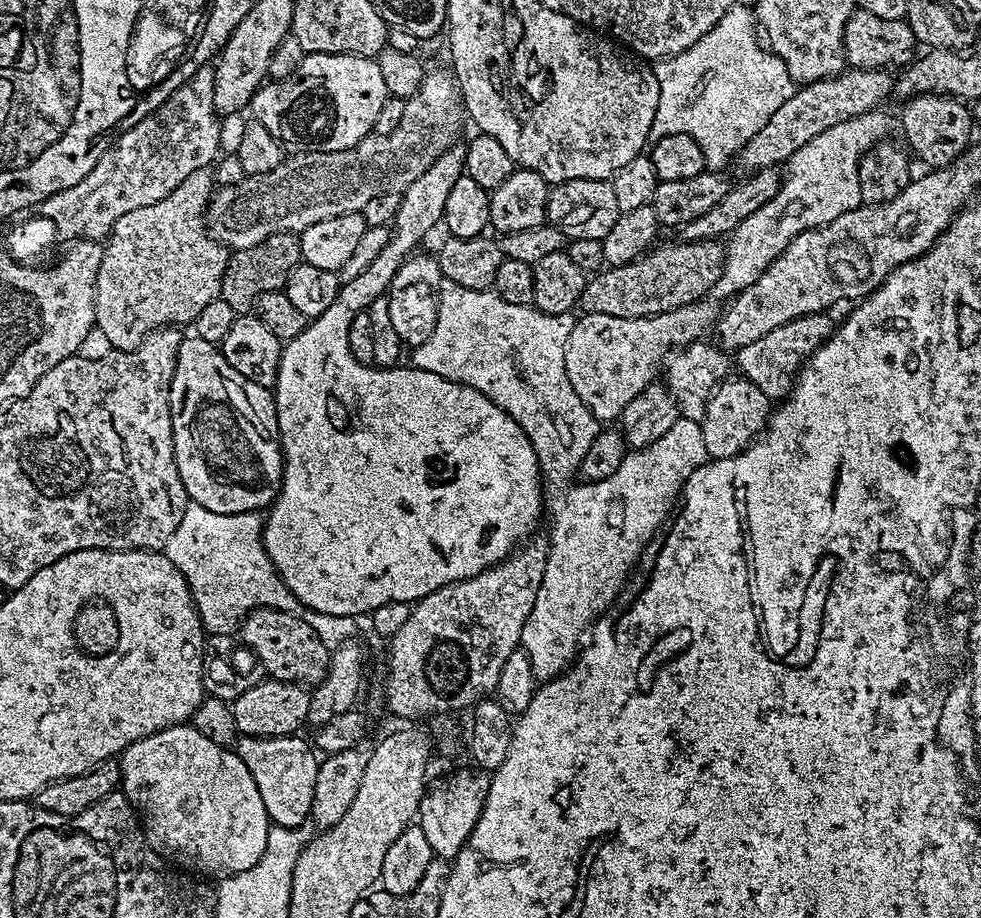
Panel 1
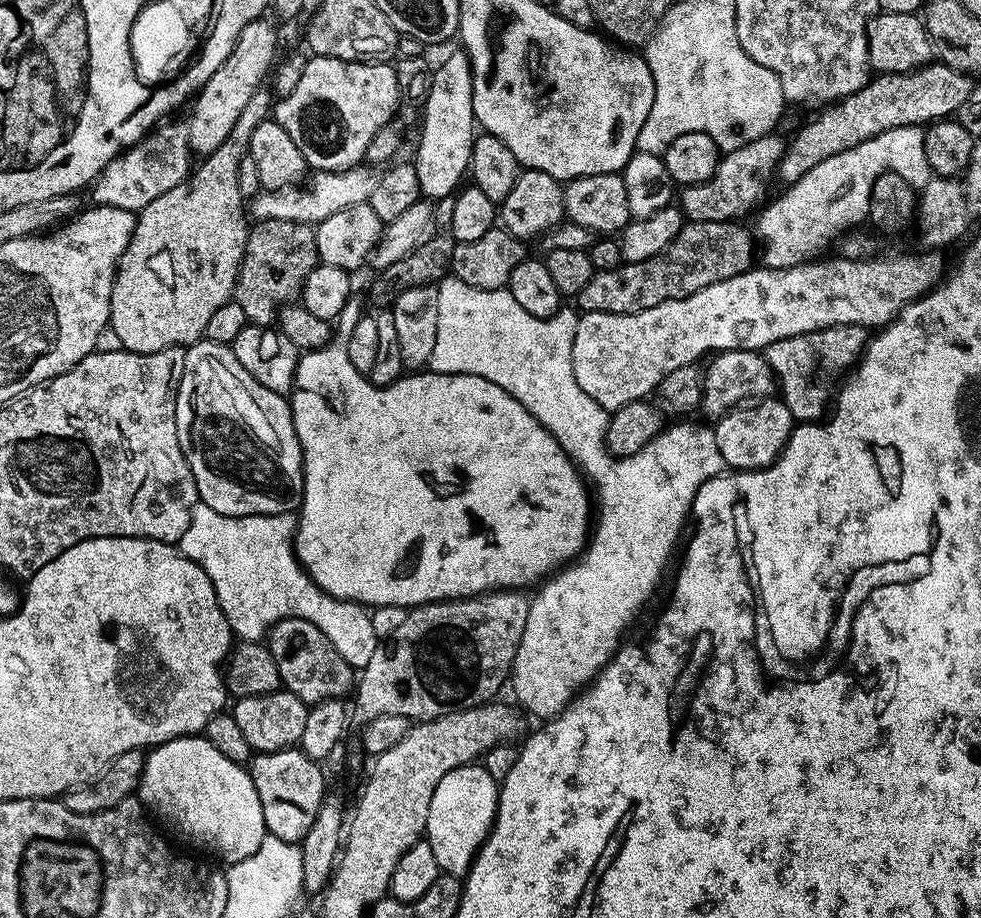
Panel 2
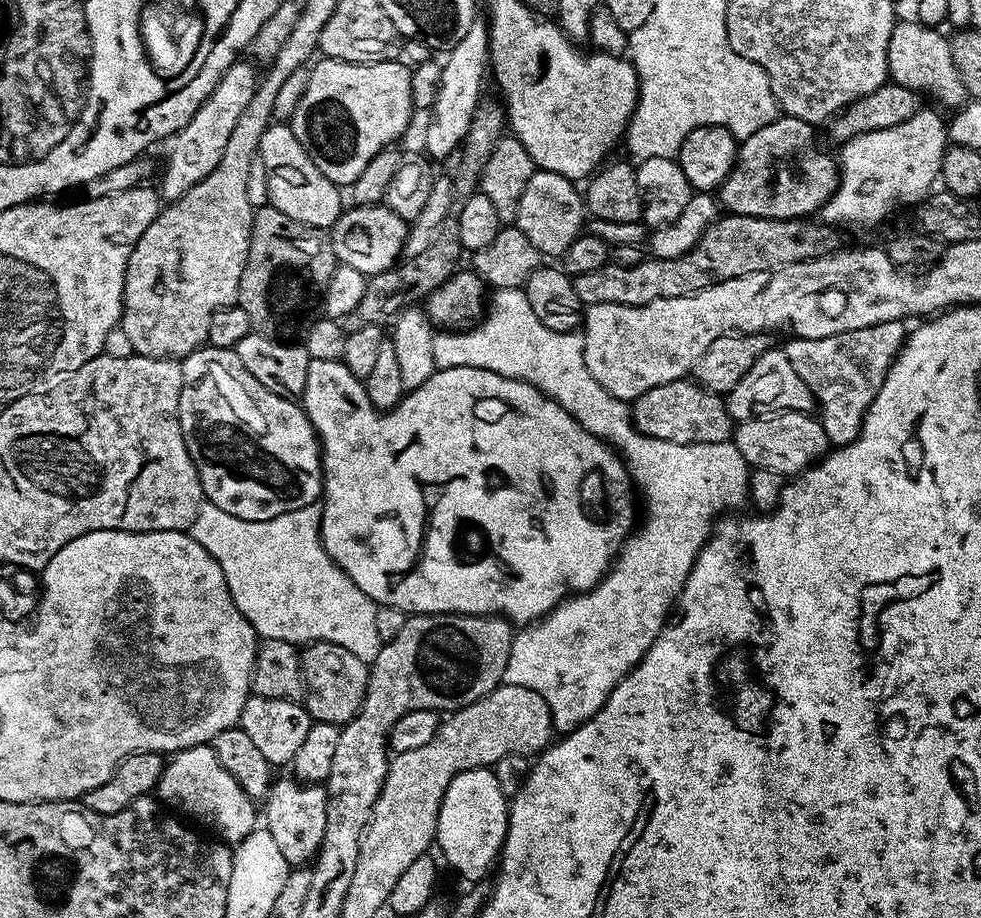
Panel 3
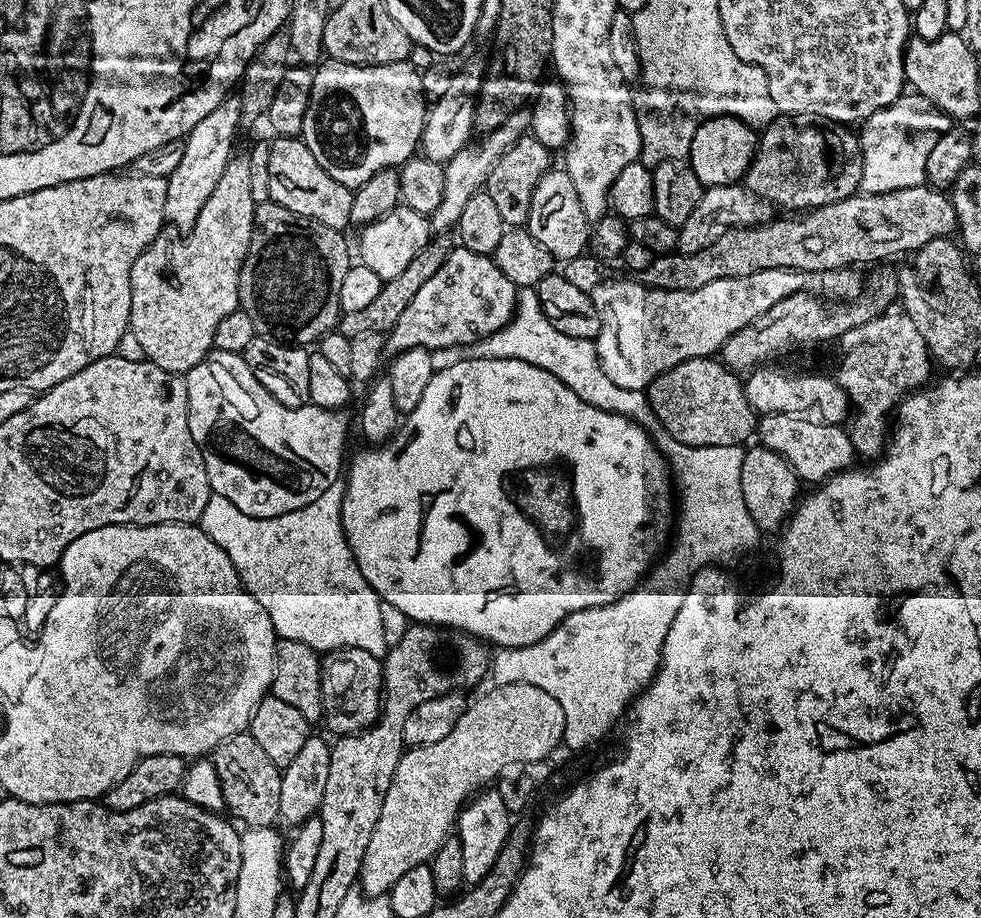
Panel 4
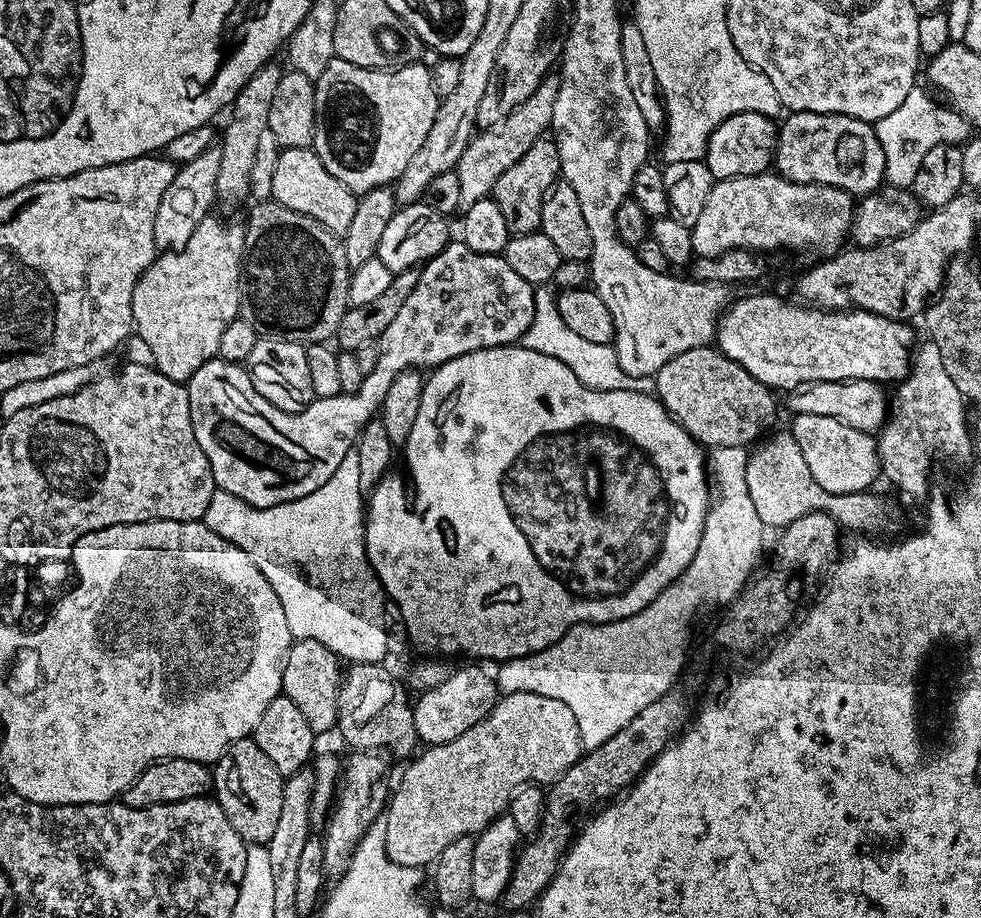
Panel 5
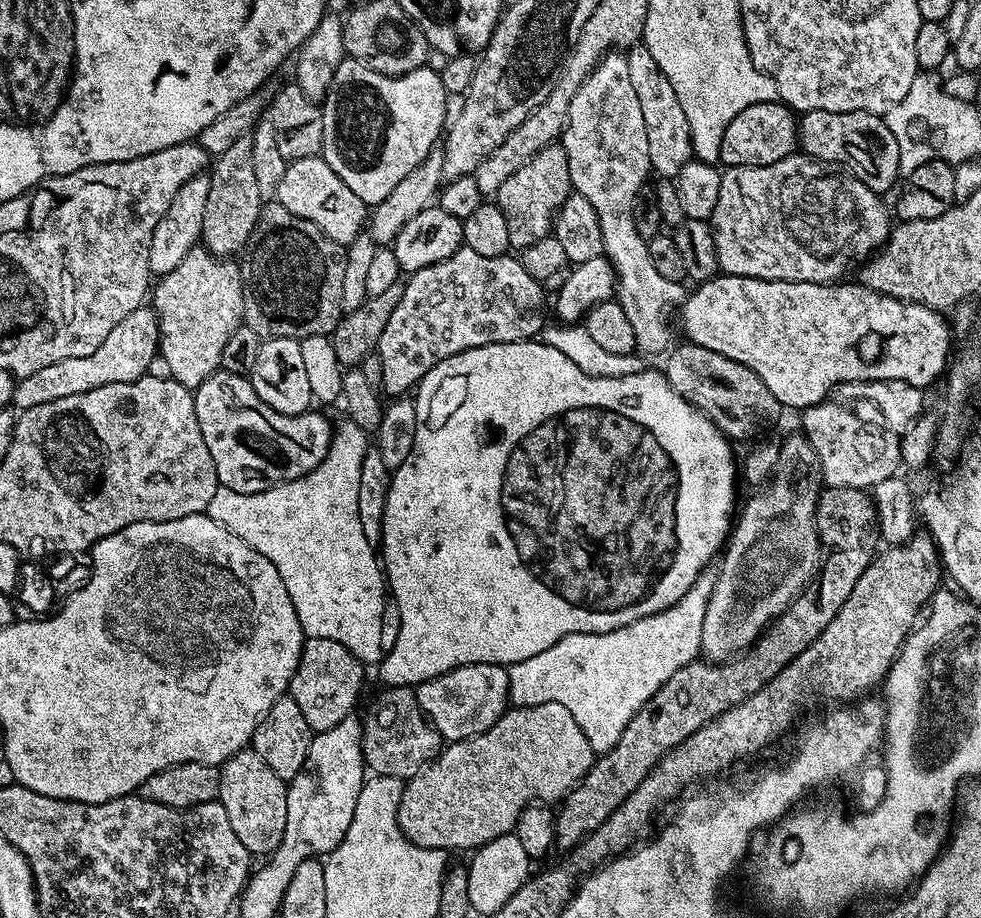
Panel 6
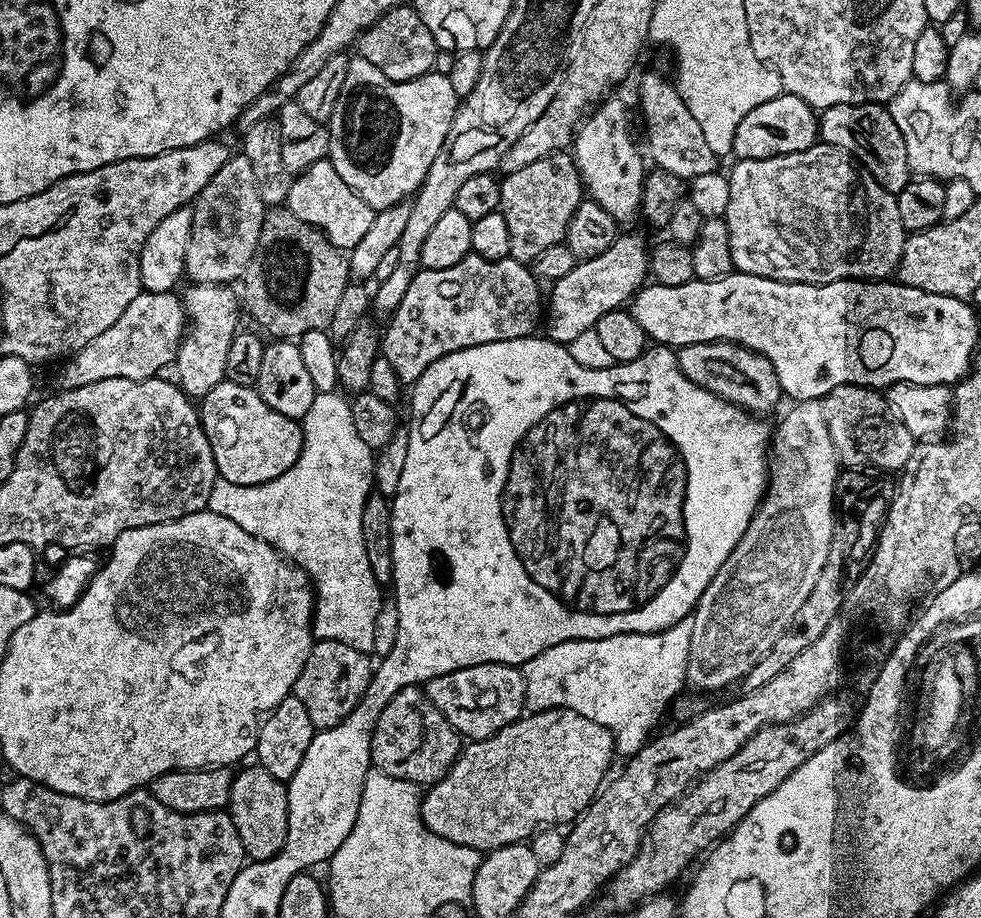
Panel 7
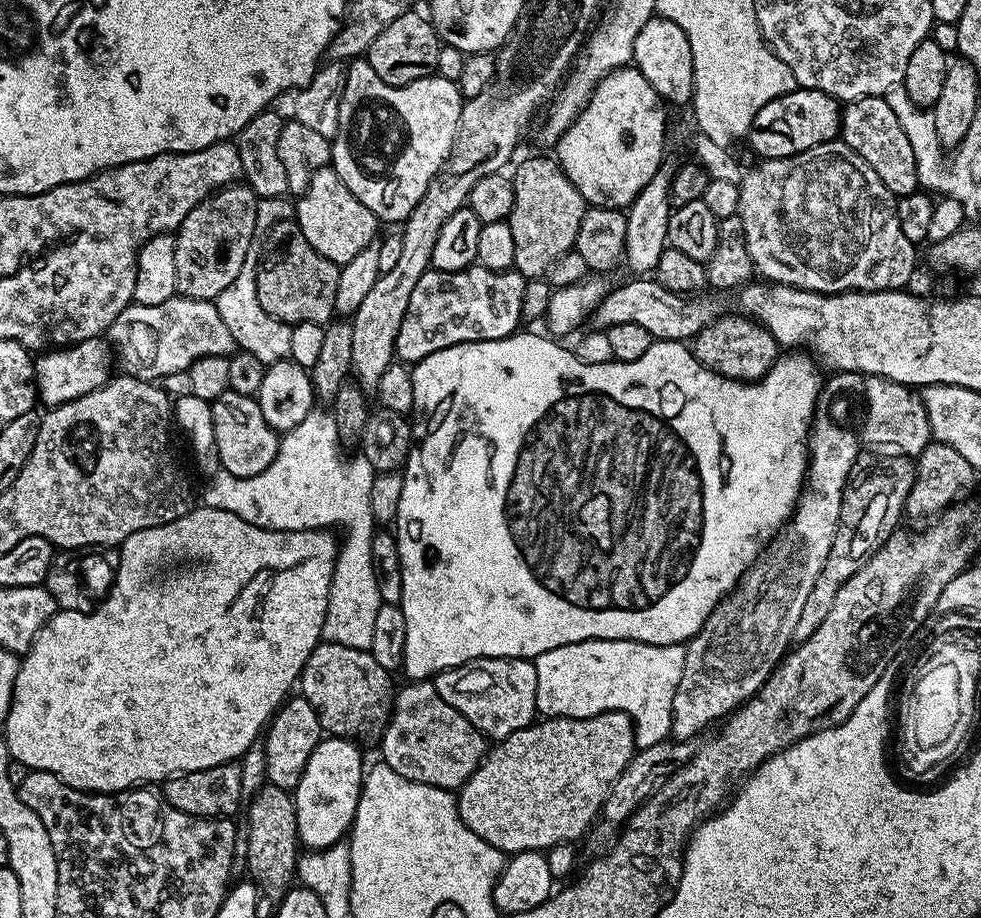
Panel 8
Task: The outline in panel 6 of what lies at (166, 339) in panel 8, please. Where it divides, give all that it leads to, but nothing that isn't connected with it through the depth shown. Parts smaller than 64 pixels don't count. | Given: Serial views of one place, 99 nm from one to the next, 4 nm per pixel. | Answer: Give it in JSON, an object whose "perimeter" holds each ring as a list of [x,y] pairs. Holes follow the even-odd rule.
{"perimeter":[[[148,306],[138,307],[126,314],[126,318],[110,330],[110,334],[106,334],[102,346],[98,346],[94,354],[86,354],[84,358],[66,358],[34,374],[19,377],[12,389],[12,404],[23,410],[30,406],[42,406],[42,402],[70,398],[70,394],[86,394],[86,390],[94,390],[98,386],[134,382],[147,373],[150,362],[158,354],[159,343],[160,326],[155,311]]]}

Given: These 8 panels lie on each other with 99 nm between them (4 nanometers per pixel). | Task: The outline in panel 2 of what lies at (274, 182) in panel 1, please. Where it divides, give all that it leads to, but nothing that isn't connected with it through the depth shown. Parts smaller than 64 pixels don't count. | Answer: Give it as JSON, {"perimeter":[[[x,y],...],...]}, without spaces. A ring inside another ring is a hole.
{"perimeter":[[[368,166],[348,168],[344,172],[316,170],[307,177],[303,186],[262,190],[258,195],[251,197],[250,216],[256,222],[261,220],[289,220],[290,222],[315,226],[320,221],[330,218],[330,214],[338,214],[338,210],[346,210],[355,204],[367,204],[375,185],[376,176],[373,169]]]}

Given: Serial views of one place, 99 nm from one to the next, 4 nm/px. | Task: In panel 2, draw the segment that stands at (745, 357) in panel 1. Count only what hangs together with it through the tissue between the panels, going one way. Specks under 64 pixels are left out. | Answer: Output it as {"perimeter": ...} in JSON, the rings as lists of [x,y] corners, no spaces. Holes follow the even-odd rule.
{"perimeter":[[[857,324],[846,326],[830,326],[820,328],[817,332],[807,332],[779,340],[763,349],[764,361],[772,367],[776,375],[776,383],[782,393],[784,404],[790,410],[793,421],[816,422],[825,415],[824,403],[829,403],[830,392],[820,384],[812,384],[812,364],[824,376],[836,376],[840,371],[851,369],[864,354],[870,339],[869,329]],[[844,368],[844,369],[843,369]],[[824,412],[824,413],[823,413]],[[821,415],[821,416],[820,416]]]}

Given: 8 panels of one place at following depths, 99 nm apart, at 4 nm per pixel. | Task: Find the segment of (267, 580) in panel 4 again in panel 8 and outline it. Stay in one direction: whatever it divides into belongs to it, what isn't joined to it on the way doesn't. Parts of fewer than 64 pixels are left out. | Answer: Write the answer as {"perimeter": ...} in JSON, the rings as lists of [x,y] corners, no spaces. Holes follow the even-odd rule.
{"perimeter":[[[313,406],[310,414],[306,414],[306,418],[302,418],[302,422],[298,422],[298,426],[283,433],[280,449],[274,462],[270,462],[270,466],[266,466],[266,470],[262,470],[262,474],[235,476],[221,470],[207,481],[208,489],[202,492],[202,500],[209,508],[238,514],[238,518],[242,518],[254,526],[262,526],[270,530],[293,532],[294,530],[314,530],[315,528],[329,530],[345,528],[348,531],[348,537],[343,537],[340,552],[336,555],[334,578],[330,586],[330,598],[324,619],[323,639],[330,644],[367,650],[370,646],[370,638],[374,638],[374,617],[378,615],[382,603],[372,561],[374,521],[370,510],[370,490],[374,473],[370,462],[366,462],[363,454],[348,457],[340,453],[342,441],[338,434],[336,419],[327,407],[320,407],[324,406]]]}

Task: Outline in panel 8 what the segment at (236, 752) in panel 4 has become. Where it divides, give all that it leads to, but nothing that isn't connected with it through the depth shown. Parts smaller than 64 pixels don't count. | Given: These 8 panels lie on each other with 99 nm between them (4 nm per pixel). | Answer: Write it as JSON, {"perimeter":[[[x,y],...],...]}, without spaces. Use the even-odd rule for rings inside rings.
{"perimeter":[[[265,783],[263,788],[251,797],[248,808],[248,854],[246,863],[252,871],[251,879],[265,893],[283,897],[289,888],[293,887],[296,876],[296,861],[302,852],[298,822],[296,821],[296,801],[293,793],[287,788],[279,788]]]}

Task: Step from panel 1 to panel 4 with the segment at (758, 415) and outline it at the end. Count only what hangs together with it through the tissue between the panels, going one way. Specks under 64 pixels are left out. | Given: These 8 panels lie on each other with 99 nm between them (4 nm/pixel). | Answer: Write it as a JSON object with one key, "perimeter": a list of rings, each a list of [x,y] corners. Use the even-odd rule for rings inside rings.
{"perimeter":[[[770,414],[758,420],[759,443],[780,455],[801,481],[809,480],[812,486],[819,486],[837,472],[853,467],[854,449],[847,431],[839,424],[806,422],[790,414]]]}

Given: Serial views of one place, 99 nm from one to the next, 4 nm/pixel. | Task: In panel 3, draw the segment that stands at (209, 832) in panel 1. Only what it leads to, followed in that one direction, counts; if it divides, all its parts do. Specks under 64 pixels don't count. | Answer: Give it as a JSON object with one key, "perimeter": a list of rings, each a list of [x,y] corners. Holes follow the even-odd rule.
{"perimeter":[[[208,744],[184,748],[181,752],[175,753],[164,765],[164,773],[156,784],[155,795],[165,805],[173,804],[168,806],[173,809],[181,808],[182,811],[205,820],[217,832],[213,833],[221,841],[232,846],[239,844],[242,838],[246,838],[246,834],[254,827],[253,801],[249,800],[242,786],[238,786],[238,782],[230,778],[226,766],[218,762],[216,751]]]}

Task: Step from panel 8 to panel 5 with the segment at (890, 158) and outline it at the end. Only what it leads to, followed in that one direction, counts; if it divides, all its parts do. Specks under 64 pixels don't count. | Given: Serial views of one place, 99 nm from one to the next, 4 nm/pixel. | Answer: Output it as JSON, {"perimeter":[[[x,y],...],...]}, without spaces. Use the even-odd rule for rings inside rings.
{"perimeter":[[[788,112],[778,124],[774,168],[779,175],[786,176],[790,180],[797,180],[799,184],[834,186],[841,188],[843,192],[849,192],[854,198],[868,196],[885,183],[884,151],[880,148],[875,127],[869,121],[859,120],[853,116]]]}

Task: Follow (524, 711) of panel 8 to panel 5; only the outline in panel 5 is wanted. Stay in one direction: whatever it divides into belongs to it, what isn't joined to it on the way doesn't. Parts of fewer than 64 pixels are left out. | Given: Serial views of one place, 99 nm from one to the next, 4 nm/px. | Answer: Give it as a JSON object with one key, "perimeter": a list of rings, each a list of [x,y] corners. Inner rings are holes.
{"perimeter":[[[476,662],[465,664],[468,664],[465,668],[456,668],[453,672],[451,669],[442,682],[415,697],[412,724],[416,728],[417,741],[428,746],[454,742],[458,734],[466,734],[470,726],[482,722],[482,718],[486,718],[486,714],[496,705],[498,693],[493,673],[483,672],[480,669],[483,667]]]}

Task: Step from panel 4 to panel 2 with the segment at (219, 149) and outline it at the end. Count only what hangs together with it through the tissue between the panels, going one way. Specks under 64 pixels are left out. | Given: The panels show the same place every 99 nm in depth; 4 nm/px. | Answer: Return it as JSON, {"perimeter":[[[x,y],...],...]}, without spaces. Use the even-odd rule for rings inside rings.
{"perimeter":[[[268,18],[247,24],[242,34],[238,34],[234,50],[230,50],[226,62],[222,62],[222,66],[218,66],[218,70],[210,74],[208,81],[194,97],[194,103],[191,105],[192,117],[187,117],[186,123],[190,146],[197,157],[210,155],[214,150],[218,150],[218,146],[222,146],[222,142],[228,140],[230,130],[234,130],[234,122],[238,122],[238,114],[242,114],[243,108],[250,103],[250,98],[254,98],[254,94],[261,91],[263,84],[260,83],[264,79],[264,83],[269,79],[277,63],[275,60],[275,26],[268,21]]]}

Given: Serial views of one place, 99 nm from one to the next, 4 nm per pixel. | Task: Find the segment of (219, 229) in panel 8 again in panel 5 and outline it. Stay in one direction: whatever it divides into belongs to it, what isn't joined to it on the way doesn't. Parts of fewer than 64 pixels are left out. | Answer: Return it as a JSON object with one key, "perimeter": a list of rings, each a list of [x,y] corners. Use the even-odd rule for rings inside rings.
{"perimeter":[[[269,62],[254,73],[250,82],[242,86],[242,90],[232,101],[230,113],[232,121],[225,126],[218,140],[220,161],[218,162],[218,182],[216,183],[216,199],[219,207],[236,208],[245,199],[251,197],[250,173],[254,167],[254,153],[262,135],[262,130],[268,128],[270,122],[270,106],[274,103],[274,93],[278,90],[278,82],[282,68],[276,62]]]}

